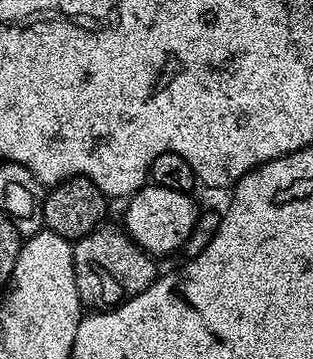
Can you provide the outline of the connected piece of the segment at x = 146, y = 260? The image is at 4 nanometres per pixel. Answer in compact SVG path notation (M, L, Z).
M105 224L94 232L75 239L74 280L78 284L78 296L85 307L103 312L121 306L134 296L146 292L158 277L157 259L147 254L119 225Z

